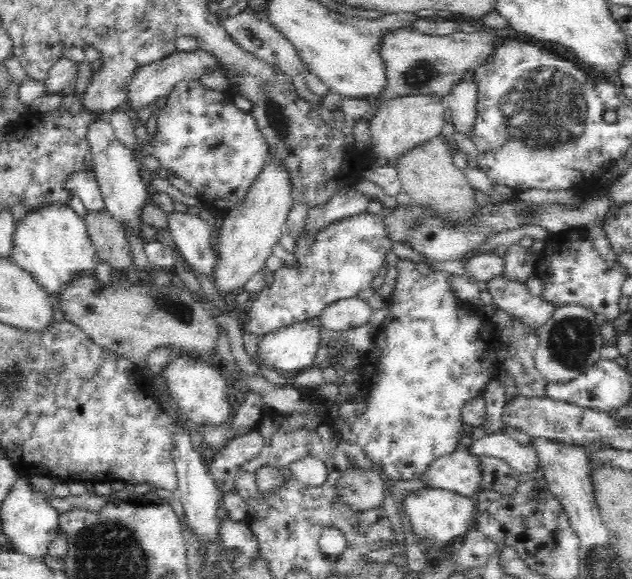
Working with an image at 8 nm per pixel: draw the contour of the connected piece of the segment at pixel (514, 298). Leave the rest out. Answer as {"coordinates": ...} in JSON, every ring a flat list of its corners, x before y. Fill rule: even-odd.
{"coordinates":[[496,276,487,283,492,294,492,305,501,309,519,324,525,324,536,334,553,318,557,307,543,300,541,296,532,296,526,283,511,282,511,279]]}

